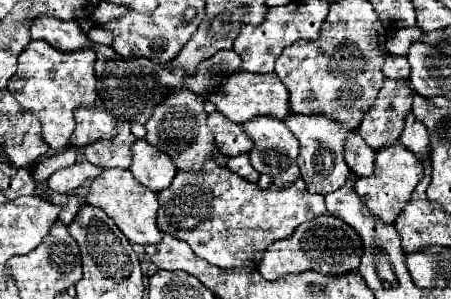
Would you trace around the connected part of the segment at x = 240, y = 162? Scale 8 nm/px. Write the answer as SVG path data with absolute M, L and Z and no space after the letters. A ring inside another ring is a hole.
M248 153L230 157L230 159L228 159L228 167L230 167L234 173L238 173L240 177L244 177L244 179L248 179L248 181L252 181L252 183L256 183L258 177L260 177L260 173L256 173L256 169L250 165Z

